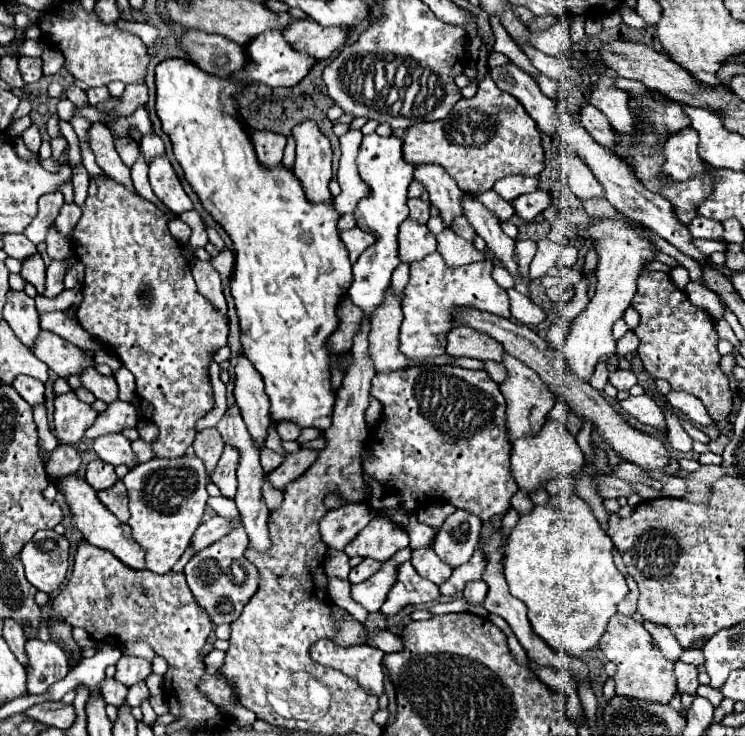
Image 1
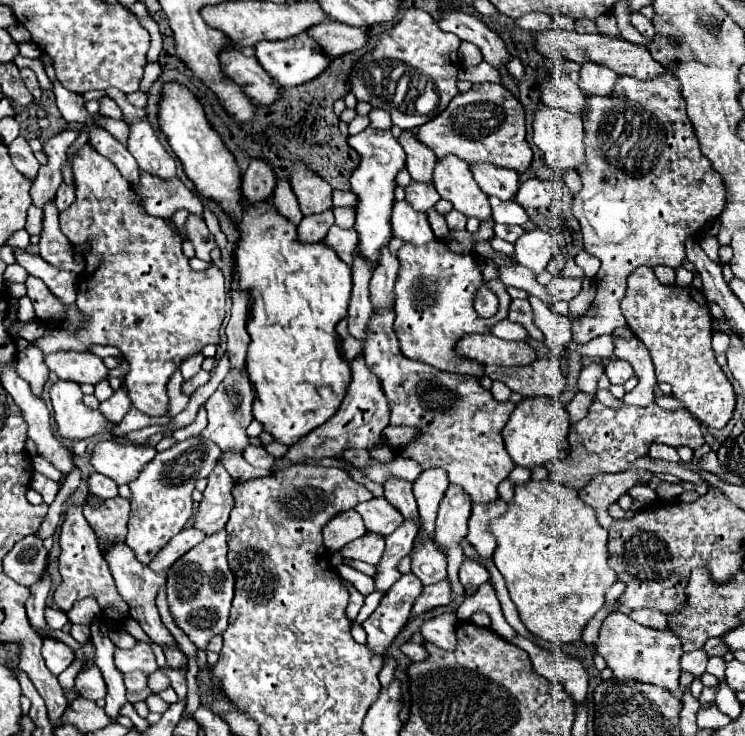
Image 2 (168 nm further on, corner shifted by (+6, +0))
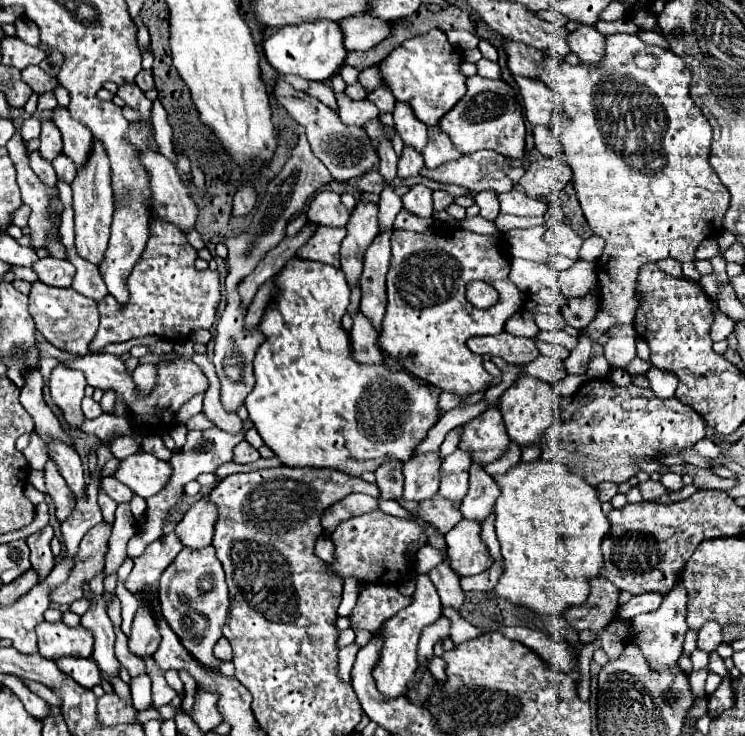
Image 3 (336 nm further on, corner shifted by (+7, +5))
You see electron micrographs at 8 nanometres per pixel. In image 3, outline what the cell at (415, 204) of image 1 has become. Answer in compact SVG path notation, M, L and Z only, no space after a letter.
M407 145L403 147L403 153L399 157L399 165L397 165L397 175L399 177L415 177L419 175L419 171L423 169L423 157L421 153L417 153L415 149L409 149Z

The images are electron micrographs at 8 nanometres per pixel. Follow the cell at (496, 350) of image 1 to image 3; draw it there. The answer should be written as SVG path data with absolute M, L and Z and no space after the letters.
M499 333L493 337L471 337L467 341L467 347L477 353L477 355L497 355L509 363L525 365L531 363L537 355L539 349L533 339L527 337L515 337L511 333Z

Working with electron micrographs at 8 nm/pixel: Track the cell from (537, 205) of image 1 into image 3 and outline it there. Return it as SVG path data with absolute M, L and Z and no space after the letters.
M543 157L529 165L525 175L519 179L519 185L529 197L547 197L561 191L571 179L573 173L567 161L559 157Z

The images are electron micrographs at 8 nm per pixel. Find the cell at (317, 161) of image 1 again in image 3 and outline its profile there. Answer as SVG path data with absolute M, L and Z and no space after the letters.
M331 191L317 193L307 211L307 219L311 223L327 225L327 227L345 227L349 221L349 215L351 213L341 203L339 195L331 193Z

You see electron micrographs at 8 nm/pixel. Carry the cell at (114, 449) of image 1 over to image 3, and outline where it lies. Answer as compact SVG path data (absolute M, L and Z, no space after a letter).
M141 451L121 461L115 479L127 485L135 495L149 499L165 487L165 481L169 481L169 473L173 473L173 469L169 469L169 463Z

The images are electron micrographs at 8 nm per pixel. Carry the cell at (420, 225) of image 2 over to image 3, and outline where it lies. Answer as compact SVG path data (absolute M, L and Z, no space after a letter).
M413 185L407 195L403 195L403 207L419 217L431 217L433 213L433 199L431 189L425 185Z

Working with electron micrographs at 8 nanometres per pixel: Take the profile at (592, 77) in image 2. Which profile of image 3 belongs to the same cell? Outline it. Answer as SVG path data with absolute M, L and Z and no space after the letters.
M579 25L567 37L569 49L579 55L581 63L599 63L605 55L605 37L593 25Z

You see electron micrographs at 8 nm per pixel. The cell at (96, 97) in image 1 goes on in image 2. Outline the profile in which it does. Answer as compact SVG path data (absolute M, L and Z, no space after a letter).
M104 96L104 98L100 98L98 100L100 102L100 114L102 116L110 116L110 118L122 118L122 112L120 112L120 108L118 108L118 104L110 98L110 96Z

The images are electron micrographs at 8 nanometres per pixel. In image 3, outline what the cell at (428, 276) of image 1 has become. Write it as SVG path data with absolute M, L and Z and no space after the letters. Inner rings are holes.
M431 227L425 233L395 229L391 235L393 257L387 273L387 307L385 319L381 323L379 345L385 353L393 355L393 359L401 359L401 365L405 365L411 375L421 377L423 381L441 391L449 391L455 395L473 395L491 387L493 375L483 369L481 355L471 353L465 343L473 335L501 333L505 321L515 315L527 299L527 293L517 289L515 283L509 279L511 263L505 253L505 241L501 241L501 237L503 233L477 235L461 227ZM469 281L489 283L499 293L499 301L489 309L473 307L465 297L465 287Z

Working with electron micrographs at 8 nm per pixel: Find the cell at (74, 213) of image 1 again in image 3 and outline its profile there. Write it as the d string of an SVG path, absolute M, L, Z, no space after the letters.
M59 153L59 155L53 159L53 163L51 163L51 165L53 165L55 173L57 173L61 179L65 179L67 183L71 183L71 181L73 181L77 167L73 165L73 161L69 161L69 157L65 157L65 153Z

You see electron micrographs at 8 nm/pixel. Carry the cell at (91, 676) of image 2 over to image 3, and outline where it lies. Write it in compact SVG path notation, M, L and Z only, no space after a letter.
M61 657L61 661L55 661L55 665L69 673L81 687L93 689L101 683L101 671L97 669L97 663L93 659L79 659L79 657Z

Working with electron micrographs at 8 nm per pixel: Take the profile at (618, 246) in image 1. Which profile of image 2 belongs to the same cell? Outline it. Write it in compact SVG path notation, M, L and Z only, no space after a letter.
M668 70L660 78L646 82L620 76L610 96L588 98L584 116L584 146L586 162L580 166L582 190L574 196L572 212L582 226L584 250L596 256L602 266L594 278L596 298L592 306L582 318L572 322L574 344L588 344L592 338L612 334L614 328L624 326L626 318L620 312L620 300L626 294L626 278L632 270L638 266L678 268L686 256L686 238L700 236L706 222L720 216L726 200L722 176L700 152L698 138L686 116L686 102L682 100L680 84Z

